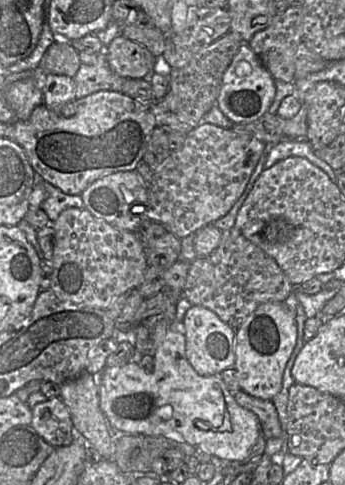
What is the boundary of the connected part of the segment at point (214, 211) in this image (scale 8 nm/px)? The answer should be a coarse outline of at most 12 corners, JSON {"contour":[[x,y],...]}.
{"contour":[[201,122],[154,171],[146,218],[225,216],[267,145]]}

